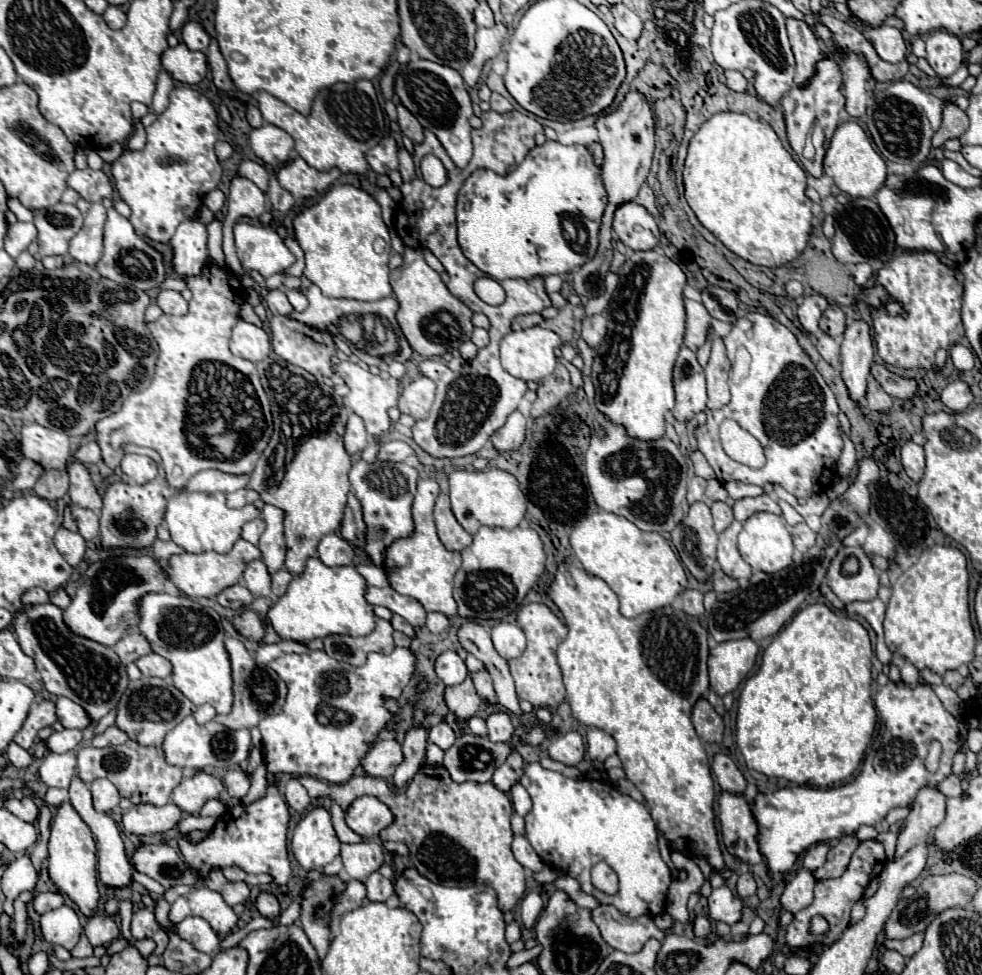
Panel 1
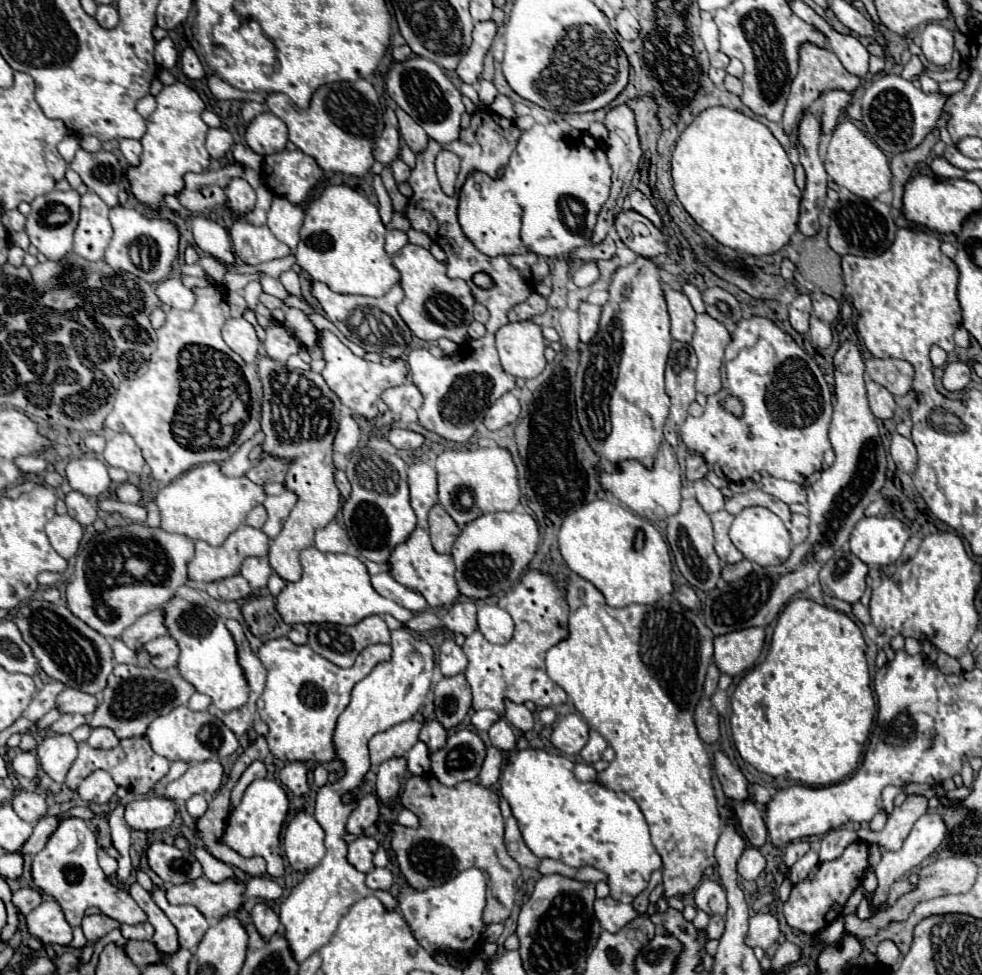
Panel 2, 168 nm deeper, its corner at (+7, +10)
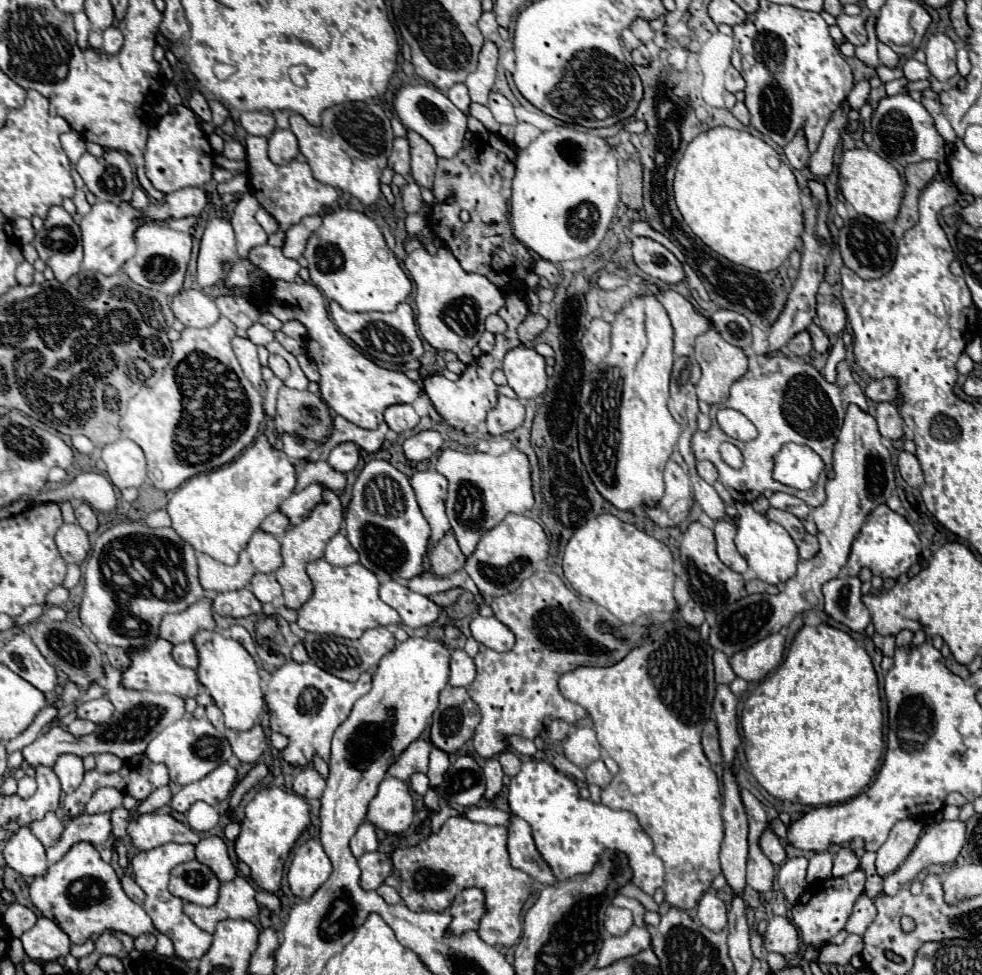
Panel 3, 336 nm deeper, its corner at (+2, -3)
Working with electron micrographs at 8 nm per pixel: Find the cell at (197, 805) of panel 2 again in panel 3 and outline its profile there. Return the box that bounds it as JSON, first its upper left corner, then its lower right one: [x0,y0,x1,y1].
[186,802,218,832]

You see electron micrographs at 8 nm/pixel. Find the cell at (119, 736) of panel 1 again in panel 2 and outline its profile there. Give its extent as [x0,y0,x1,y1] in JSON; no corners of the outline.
[87,727,119,749]

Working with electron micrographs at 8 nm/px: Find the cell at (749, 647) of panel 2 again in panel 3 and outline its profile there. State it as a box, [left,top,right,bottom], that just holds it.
[730,634,786,682]

